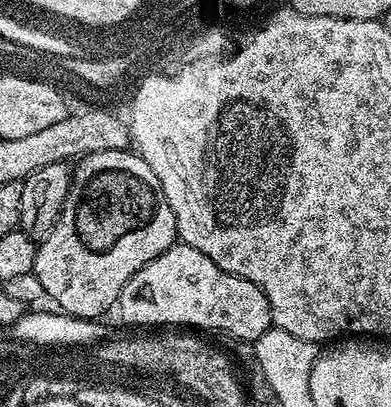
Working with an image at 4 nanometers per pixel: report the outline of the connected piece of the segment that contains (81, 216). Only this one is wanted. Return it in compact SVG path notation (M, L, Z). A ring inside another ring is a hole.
M108 148L92 152L76 161L77 169L71 172L69 193L65 203L53 220L51 234L47 234L37 245L37 257L32 272L43 282L43 290L53 299L61 312L83 319L96 320L104 317L109 307L121 299L123 286L147 262L159 258L175 241L177 219L163 194L155 170L136 151Z

